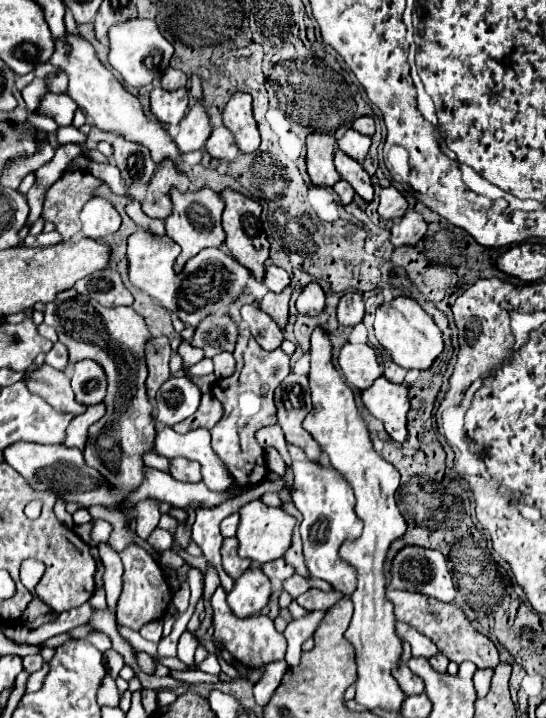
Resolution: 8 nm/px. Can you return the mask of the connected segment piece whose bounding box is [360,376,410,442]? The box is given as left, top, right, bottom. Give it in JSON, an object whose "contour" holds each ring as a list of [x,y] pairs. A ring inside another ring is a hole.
{"contour":[[[384,376],[374,380],[368,390],[360,392],[368,412],[378,418],[386,432],[396,440],[406,440],[406,412],[408,412],[408,388],[404,384],[392,384]]]}

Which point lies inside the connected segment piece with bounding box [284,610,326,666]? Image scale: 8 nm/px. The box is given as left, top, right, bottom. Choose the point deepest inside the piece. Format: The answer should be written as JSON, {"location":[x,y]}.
{"location":[297,632]}

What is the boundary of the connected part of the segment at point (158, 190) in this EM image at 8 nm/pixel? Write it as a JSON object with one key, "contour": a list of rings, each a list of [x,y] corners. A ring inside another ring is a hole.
{"contour":[[[162,160],[148,184],[146,196],[142,200],[142,210],[152,218],[166,218],[172,210],[170,204],[172,186],[176,186],[180,192],[186,192],[190,188],[190,180],[182,170],[178,170],[174,160]]]}

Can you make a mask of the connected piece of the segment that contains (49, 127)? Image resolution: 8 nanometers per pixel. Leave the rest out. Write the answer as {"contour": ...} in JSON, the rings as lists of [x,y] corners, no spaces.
{"contour":[[[31,114],[28,117],[28,122],[31,123],[35,128],[40,129],[42,131],[48,132],[48,133],[56,133],[56,130],[58,128],[58,125],[54,121],[54,119],[47,117],[47,116],[41,116],[37,114]]]}

